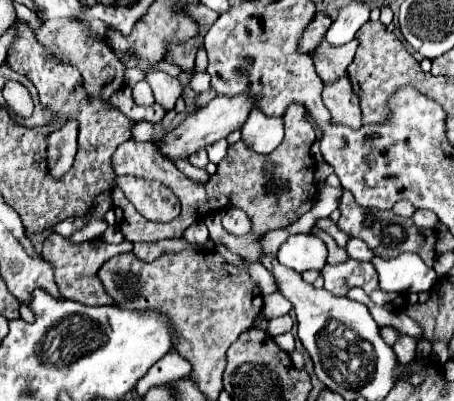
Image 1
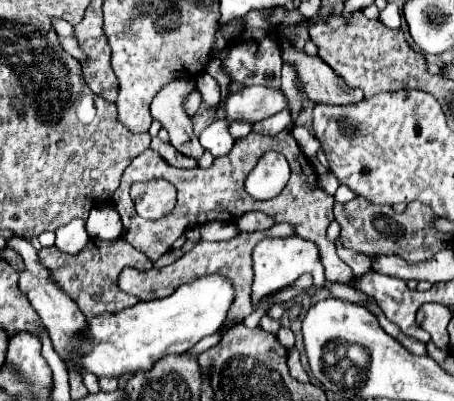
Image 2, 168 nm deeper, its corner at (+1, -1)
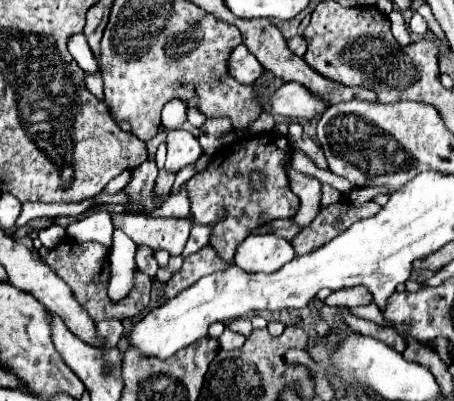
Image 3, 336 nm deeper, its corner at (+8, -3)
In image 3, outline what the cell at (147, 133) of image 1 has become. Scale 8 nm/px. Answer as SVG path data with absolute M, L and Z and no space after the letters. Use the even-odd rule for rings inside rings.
M160 169L160 173L158 173L158 181L156 181L156 189L158 189L160 193L168 193L168 189L170 189L172 183L174 183L174 177L176 177L176 175L172 175L172 173Z

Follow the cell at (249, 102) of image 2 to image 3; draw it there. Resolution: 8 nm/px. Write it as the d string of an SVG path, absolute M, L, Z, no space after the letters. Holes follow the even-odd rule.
M284 83L270 95L268 107L272 115L284 115L288 119L312 119L322 115L328 105L314 97L306 87L298 83Z

